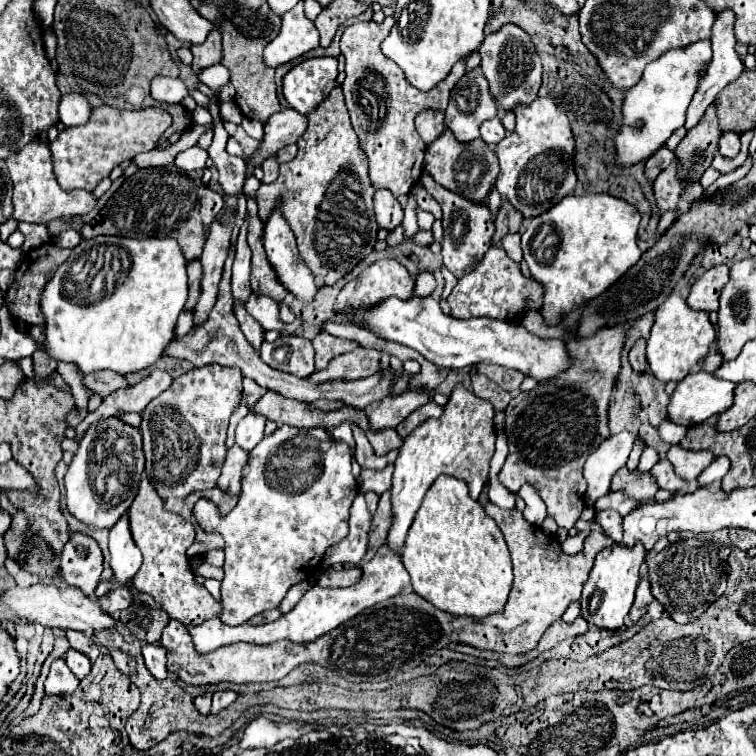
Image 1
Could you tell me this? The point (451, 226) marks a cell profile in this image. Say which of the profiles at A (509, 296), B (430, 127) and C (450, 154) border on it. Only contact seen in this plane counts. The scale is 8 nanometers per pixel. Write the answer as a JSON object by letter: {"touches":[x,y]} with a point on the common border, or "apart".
{"A":{"touches":[476,263]},"B":"apart","C":{"touches":[454,191]}}

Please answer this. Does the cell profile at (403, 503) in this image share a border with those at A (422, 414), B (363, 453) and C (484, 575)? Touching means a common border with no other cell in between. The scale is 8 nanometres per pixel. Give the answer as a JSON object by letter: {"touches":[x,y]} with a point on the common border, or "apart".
{"A":{"touches":[424,421]},"B":{"touches":[397,456]},"C":{"touches":[425,495]}}

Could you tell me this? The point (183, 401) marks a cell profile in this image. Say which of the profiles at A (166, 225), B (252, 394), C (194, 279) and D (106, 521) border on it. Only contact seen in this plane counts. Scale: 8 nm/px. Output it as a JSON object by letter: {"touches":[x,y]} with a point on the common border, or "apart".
{"A":"apart","B":{"touches":[242,389]},"C":"apart","D":{"touches":[142,441]}}

